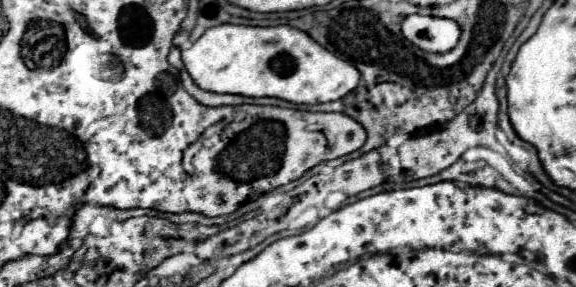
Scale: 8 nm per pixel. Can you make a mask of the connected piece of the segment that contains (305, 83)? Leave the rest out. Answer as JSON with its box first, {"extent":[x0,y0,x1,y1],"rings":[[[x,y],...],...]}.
{"extent":[183,26,359,104],"rings":[[[233,26],[209,28],[195,44],[183,48],[183,64],[193,82],[207,92],[249,98],[281,98],[293,104],[339,100],[357,88],[359,70],[321,48],[311,36],[291,26]]]}

